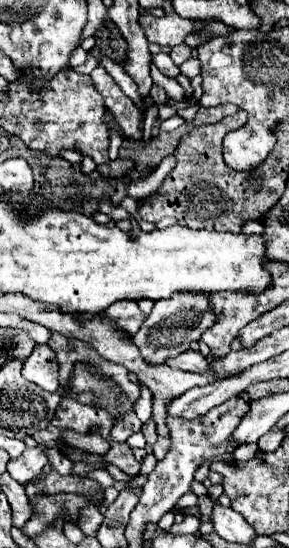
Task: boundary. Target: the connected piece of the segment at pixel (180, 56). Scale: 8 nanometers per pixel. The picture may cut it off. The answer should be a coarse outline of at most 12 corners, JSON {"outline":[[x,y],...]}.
{"outline":[[187,44],[173,46],[169,56],[177,66],[191,58]]}

